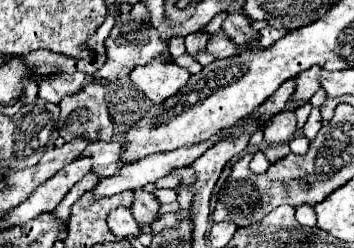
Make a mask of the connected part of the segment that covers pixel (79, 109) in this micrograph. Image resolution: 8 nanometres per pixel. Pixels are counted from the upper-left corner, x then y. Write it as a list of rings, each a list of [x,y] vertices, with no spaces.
[[[90,82],[84,92],[66,96],[60,104],[60,136],[70,142],[74,138],[90,140],[112,140],[112,120],[104,100],[104,86],[100,82]]]

